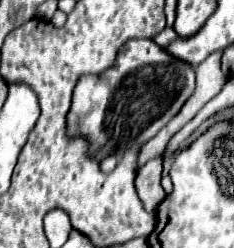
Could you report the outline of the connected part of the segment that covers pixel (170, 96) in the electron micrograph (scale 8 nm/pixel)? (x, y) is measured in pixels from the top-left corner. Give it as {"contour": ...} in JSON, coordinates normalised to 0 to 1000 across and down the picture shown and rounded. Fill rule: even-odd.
{"contour":[[[551,161],[517,185],[474,282],[338,315],[312,363],[303,444],[286,460],[286,556],[355,556],[380,589],[372,621],[432,653],[440,637],[543,613],[585,581],[585,484],[594,589],[637,573],[748,460],[765,460],[825,363],[825,266],[731,234],[731,218],[654,161]]]}

